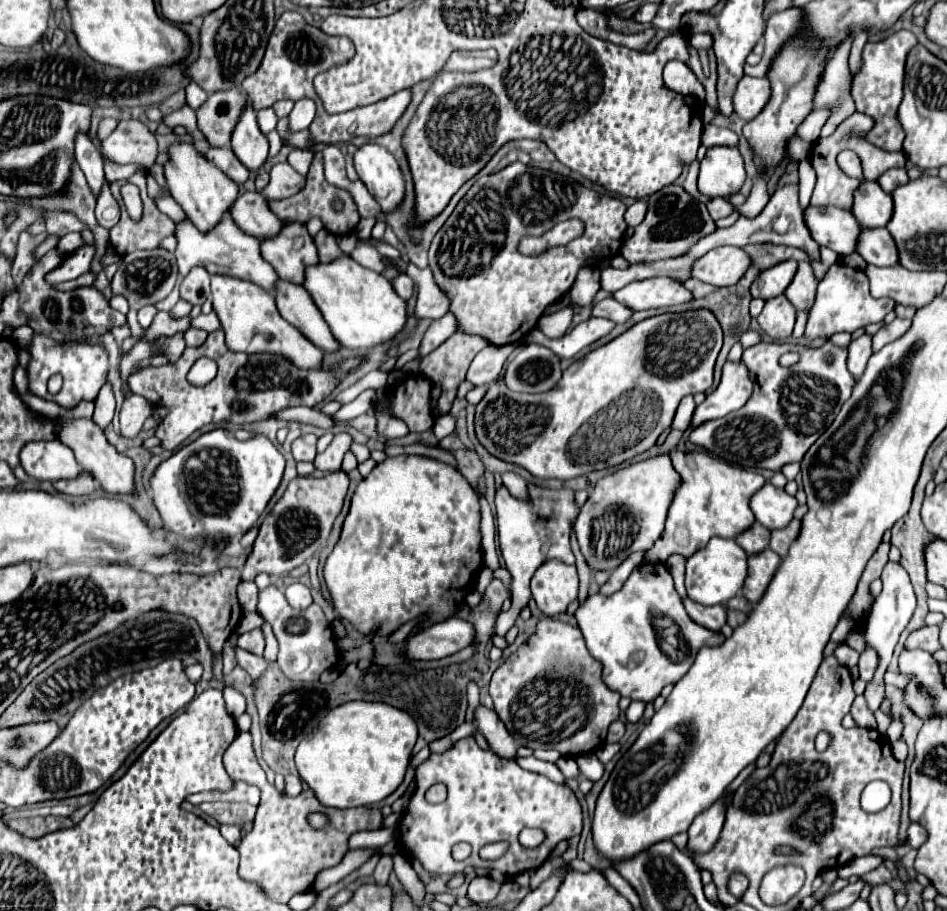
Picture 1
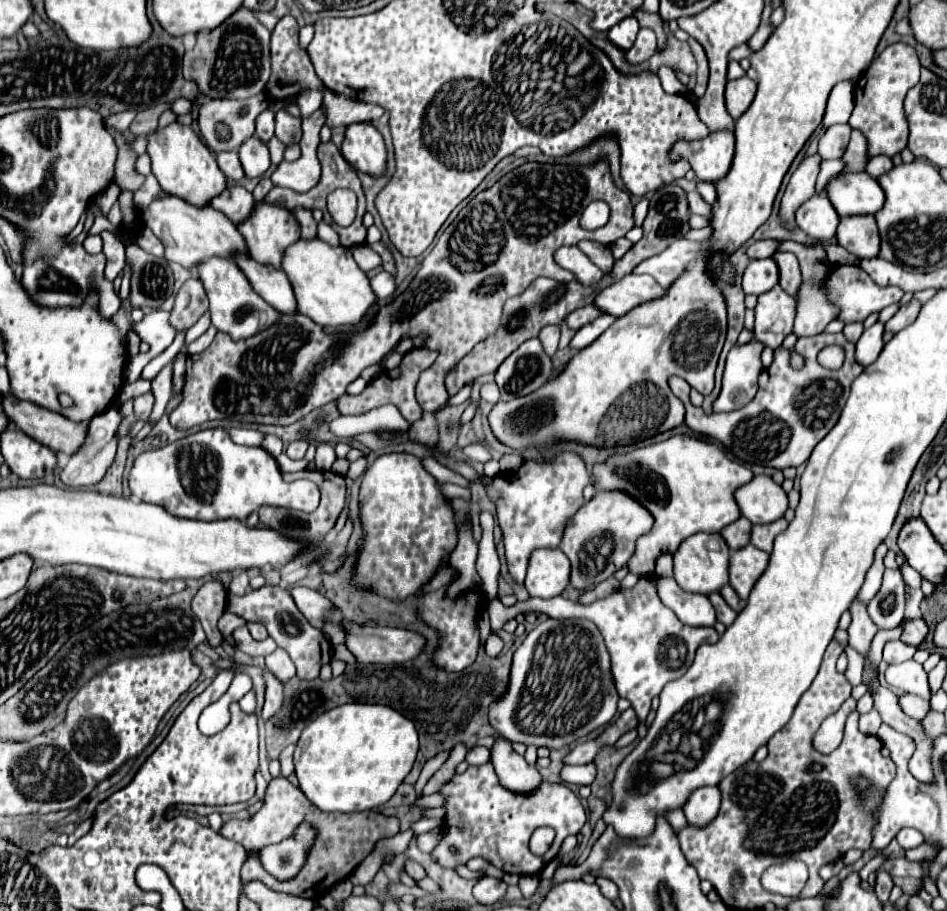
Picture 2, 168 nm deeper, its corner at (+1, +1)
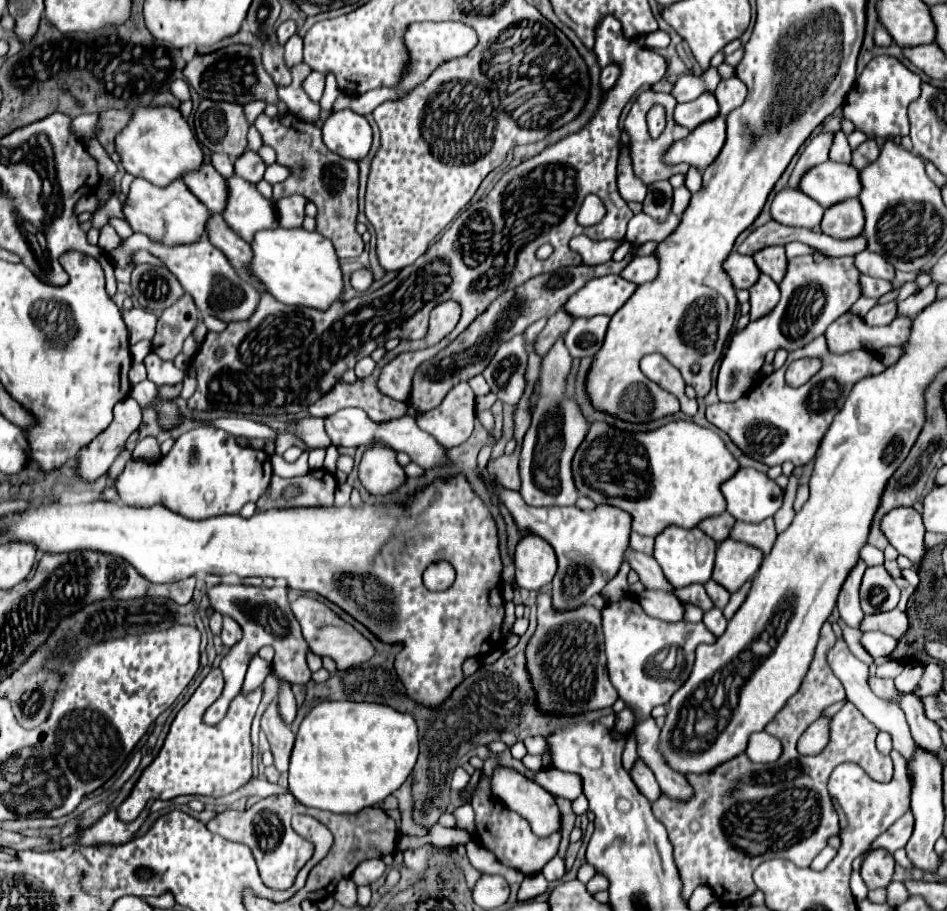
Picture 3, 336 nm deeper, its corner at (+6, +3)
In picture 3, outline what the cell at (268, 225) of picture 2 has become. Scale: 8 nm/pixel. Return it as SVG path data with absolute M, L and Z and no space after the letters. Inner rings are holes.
M237 175L225 181L229 189L229 199L227 209L223 211L223 219L237 235L251 243L257 231L273 229L277 225L273 201L265 199L255 185L243 181Z

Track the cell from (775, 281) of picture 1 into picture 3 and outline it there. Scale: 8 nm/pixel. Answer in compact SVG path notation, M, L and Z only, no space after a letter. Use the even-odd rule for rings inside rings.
M733 251L731 257L727 257L727 261L723 261L723 271L729 275L735 289L749 289L759 275L753 259L737 251Z

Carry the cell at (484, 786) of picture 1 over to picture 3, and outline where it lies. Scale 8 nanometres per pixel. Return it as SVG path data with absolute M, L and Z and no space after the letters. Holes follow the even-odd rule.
M481 779L477 785L477 793L473 795L473 809L477 823L477 841L485 849L489 849L503 865L513 867L523 875L537 875L557 855L561 833L553 833L551 837L537 837L523 817L507 809L499 799L491 795L487 779Z

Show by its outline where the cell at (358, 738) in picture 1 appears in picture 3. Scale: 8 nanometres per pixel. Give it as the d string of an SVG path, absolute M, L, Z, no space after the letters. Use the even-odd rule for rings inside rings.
M323 701L301 721L289 765L289 791L307 807L331 813L359 813L395 793L415 767L419 735L415 719L379 703Z

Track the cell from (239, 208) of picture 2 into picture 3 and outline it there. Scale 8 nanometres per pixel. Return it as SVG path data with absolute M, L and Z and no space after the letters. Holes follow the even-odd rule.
M211 163L201 165L197 171L183 173L183 183L189 187L189 191L211 211L211 213L223 213L227 203L227 183L225 177L221 177Z

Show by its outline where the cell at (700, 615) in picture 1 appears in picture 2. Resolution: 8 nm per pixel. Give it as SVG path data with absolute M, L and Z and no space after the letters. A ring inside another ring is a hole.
M660 577L658 595L666 607L670 607L684 625L706 625L714 627L716 611L706 595L692 595L678 587L670 577Z

